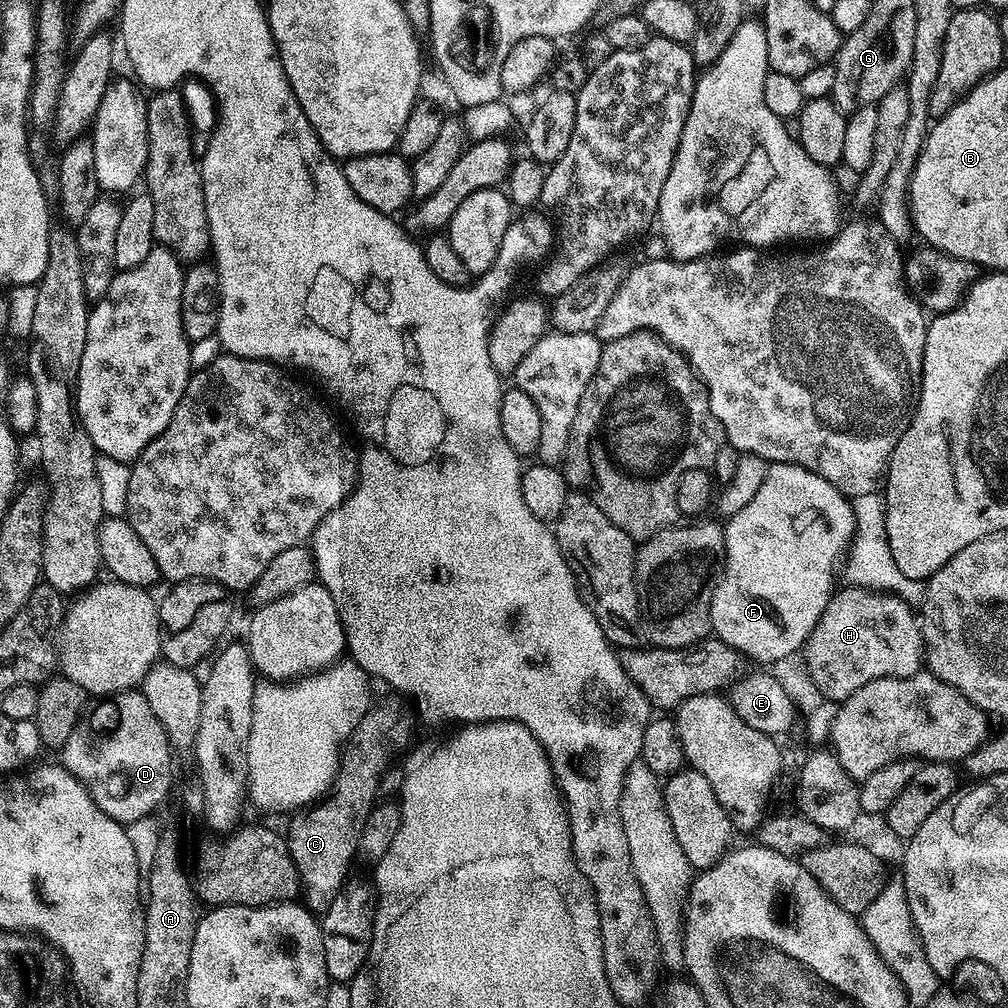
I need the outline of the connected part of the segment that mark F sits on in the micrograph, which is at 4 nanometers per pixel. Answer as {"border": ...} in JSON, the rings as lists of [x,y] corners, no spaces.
{"border":[[[769,463],[766,470],[766,478],[762,481],[762,486],[758,489],[758,494],[754,494],[754,502],[749,502],[743,510],[738,510],[738,514],[727,517],[723,525],[724,530],[724,570],[722,579],[716,584],[716,589],[712,595],[712,605],[710,606],[710,618],[712,619],[712,632],[715,639],[721,640],[723,644],[729,644],[741,657],[757,660],[757,665],[772,666],[775,660],[784,660],[787,656],[792,656],[801,651],[809,633],[816,624],[820,614],[831,599],[834,593],[832,586],[832,566],[836,558],[841,557],[842,551],[847,547],[854,531],[854,521],[852,519],[851,505],[849,497],[843,496],[834,485],[826,482],[818,474],[806,470],[797,464],[773,464]]]}

